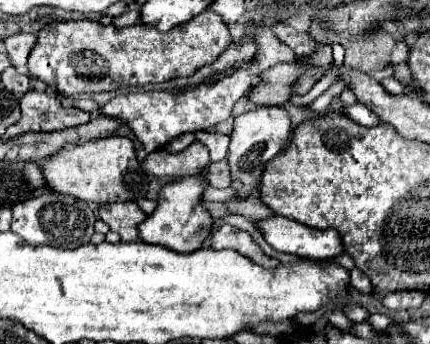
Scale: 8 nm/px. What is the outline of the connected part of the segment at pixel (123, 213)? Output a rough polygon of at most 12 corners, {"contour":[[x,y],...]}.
{"contour":[[134,201],[100,205],[100,219],[122,241],[136,241],[148,217]]}

